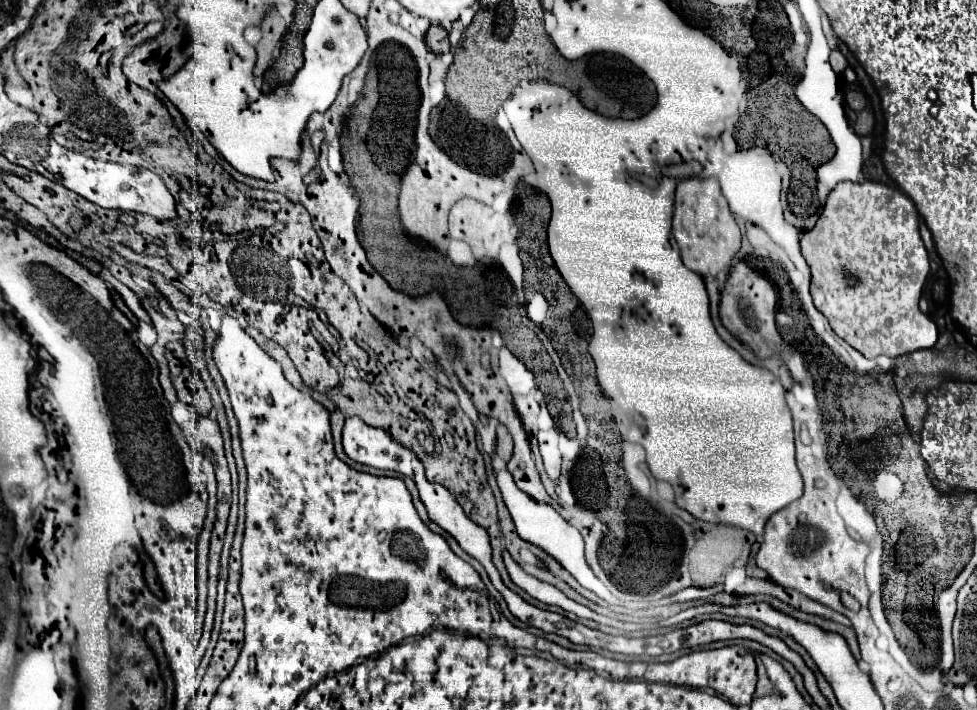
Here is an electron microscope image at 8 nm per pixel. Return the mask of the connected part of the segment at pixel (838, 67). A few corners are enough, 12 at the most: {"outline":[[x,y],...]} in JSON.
{"outline":[[839,50],[831,52],[831,66],[843,74],[849,62]]}

